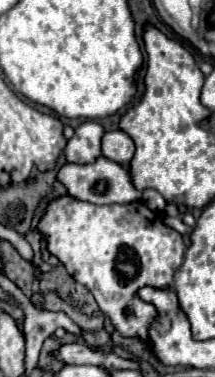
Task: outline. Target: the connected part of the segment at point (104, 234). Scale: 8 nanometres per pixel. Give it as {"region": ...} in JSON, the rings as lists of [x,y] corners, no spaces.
{"region":[[[67,195],[49,203],[47,213],[39,221],[49,251],[61,259],[77,283],[93,293],[115,331],[143,343],[149,343],[149,331],[159,313],[155,305],[139,301],[137,291],[143,285],[155,289],[171,287],[173,273],[183,261],[181,253],[185,253],[181,235],[163,223],[155,223],[155,219],[157,213],[147,209],[143,201],[129,205],[93,205]]]}

